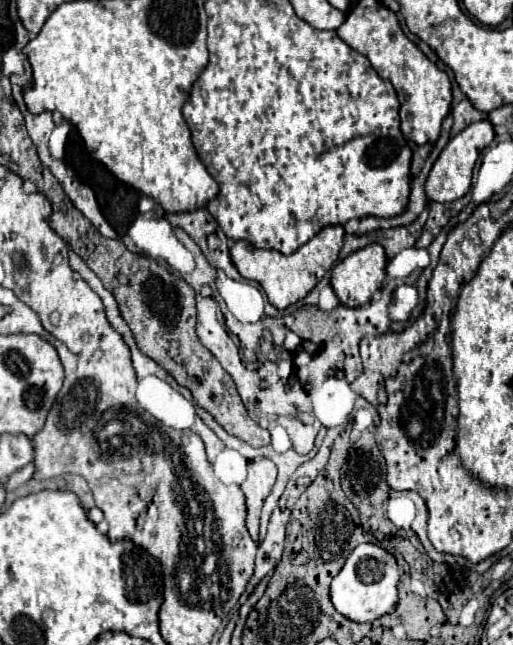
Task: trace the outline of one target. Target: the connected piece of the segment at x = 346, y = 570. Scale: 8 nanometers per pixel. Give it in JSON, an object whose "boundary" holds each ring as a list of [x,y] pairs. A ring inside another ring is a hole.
{"boundary":[[[374,543],[358,545],[346,559],[340,573],[332,579],[330,597],[334,609],[352,621],[374,621],[394,611],[398,601],[398,565],[392,553]]]}

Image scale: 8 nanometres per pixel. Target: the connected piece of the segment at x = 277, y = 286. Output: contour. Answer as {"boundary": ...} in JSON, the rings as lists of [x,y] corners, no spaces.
{"boundary":[[[342,225],[324,227],[308,243],[304,243],[290,255],[282,255],[280,251],[274,249],[258,249],[248,241],[240,239],[234,241],[234,245],[230,247],[230,257],[244,279],[252,279],[262,285],[262,289],[268,295],[268,301],[274,307],[286,309],[290,303],[296,303],[298,299],[306,297],[316,287],[316,283],[326,275],[326,271],[338,259],[338,253],[342,249],[342,237],[344,237]]]}

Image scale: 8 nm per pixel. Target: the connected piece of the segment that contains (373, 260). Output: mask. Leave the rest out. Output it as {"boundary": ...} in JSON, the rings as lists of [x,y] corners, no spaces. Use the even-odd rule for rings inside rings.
{"boundary":[[[372,243],[350,253],[332,269],[332,289],[342,305],[360,307],[382,287],[386,277],[386,255],[382,245]]]}

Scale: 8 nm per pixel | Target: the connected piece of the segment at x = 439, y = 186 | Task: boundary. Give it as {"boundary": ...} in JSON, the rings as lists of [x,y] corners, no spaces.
{"boundary":[[[490,121],[472,123],[470,127],[460,131],[456,137],[452,137],[450,143],[444,147],[444,151],[440,153],[440,157],[436,159],[436,163],[430,169],[430,175],[424,185],[426,197],[436,203],[452,203],[452,201],[464,197],[472,185],[472,171],[474,171],[476,159],[482,153],[482,149],[492,143],[492,139],[494,139],[494,127]]]}

